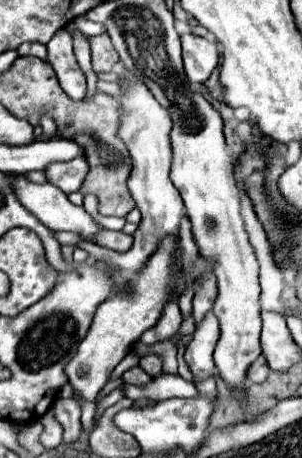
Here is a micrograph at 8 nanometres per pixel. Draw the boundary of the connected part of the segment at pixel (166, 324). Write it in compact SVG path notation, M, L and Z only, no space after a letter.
M172 299L164 313L162 313L162 319L158 321L156 327L148 329L146 333L142 333L140 341L146 343L146 345L154 345L154 343L160 343L160 341L168 341L170 337L174 337L178 333L182 325L182 315L180 315L180 309L178 309L178 301Z

